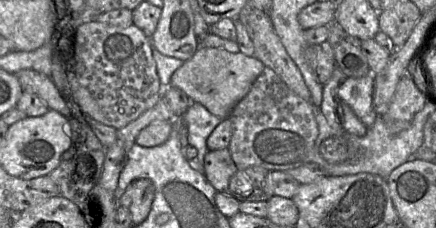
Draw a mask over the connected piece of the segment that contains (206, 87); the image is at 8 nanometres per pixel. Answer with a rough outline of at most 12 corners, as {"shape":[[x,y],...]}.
{"shape":[[200,46],[170,85],[227,119],[265,67]]}

